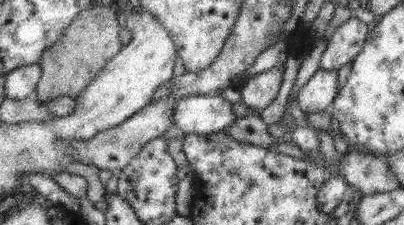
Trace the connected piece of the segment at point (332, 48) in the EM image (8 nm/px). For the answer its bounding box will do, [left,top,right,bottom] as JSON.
[318,16,367,71]

